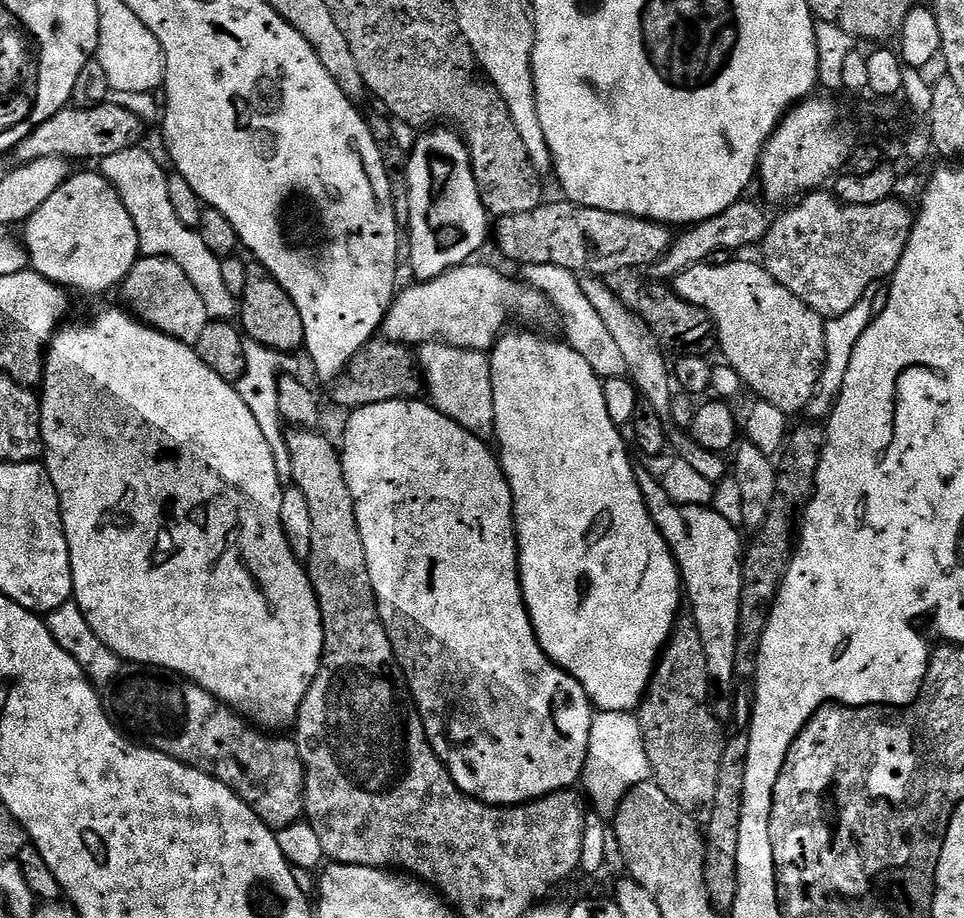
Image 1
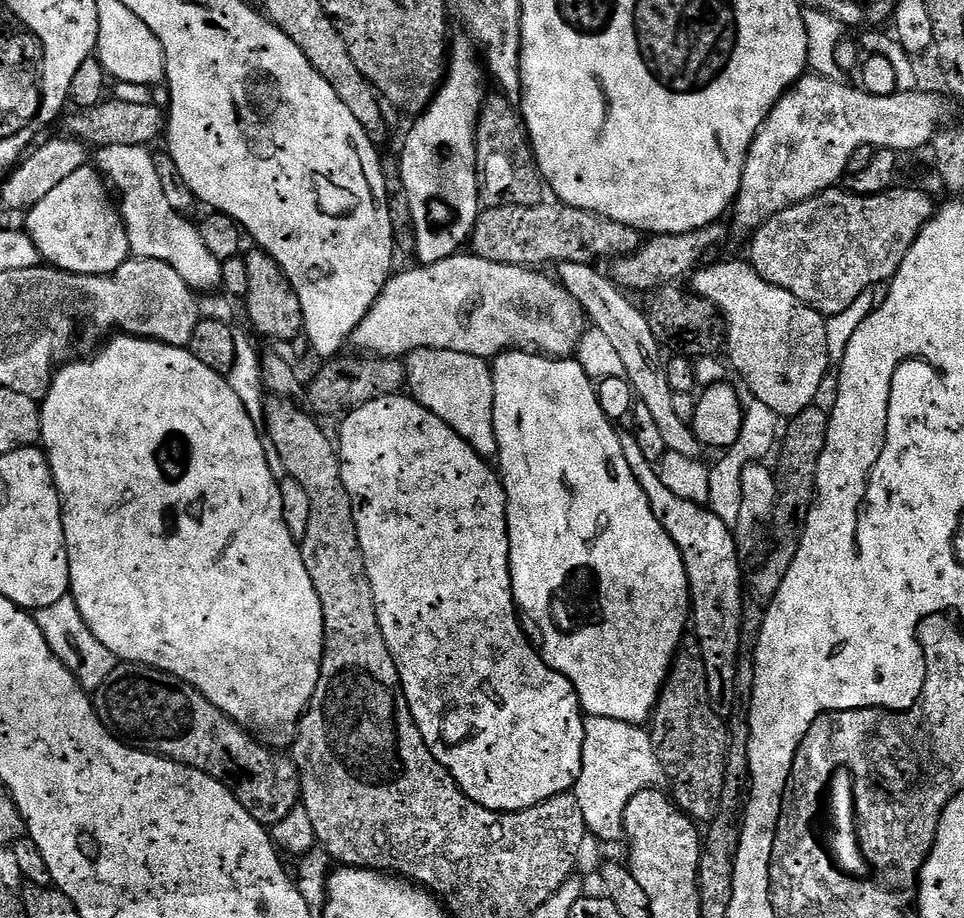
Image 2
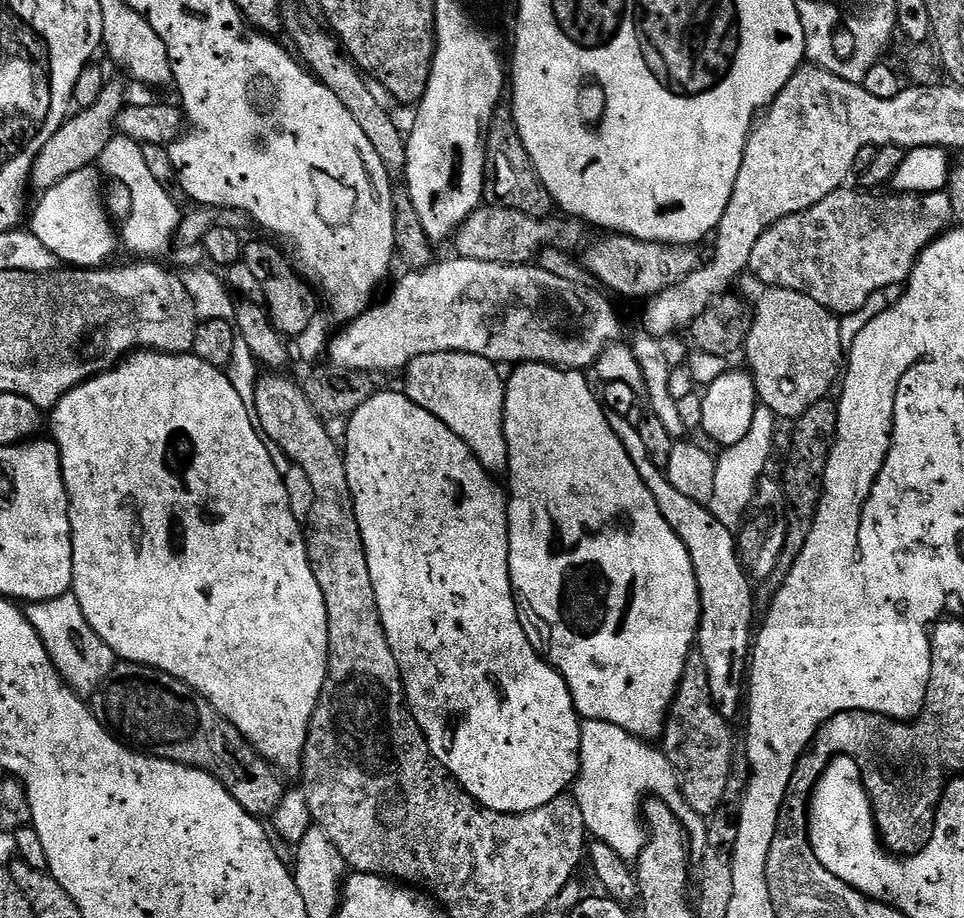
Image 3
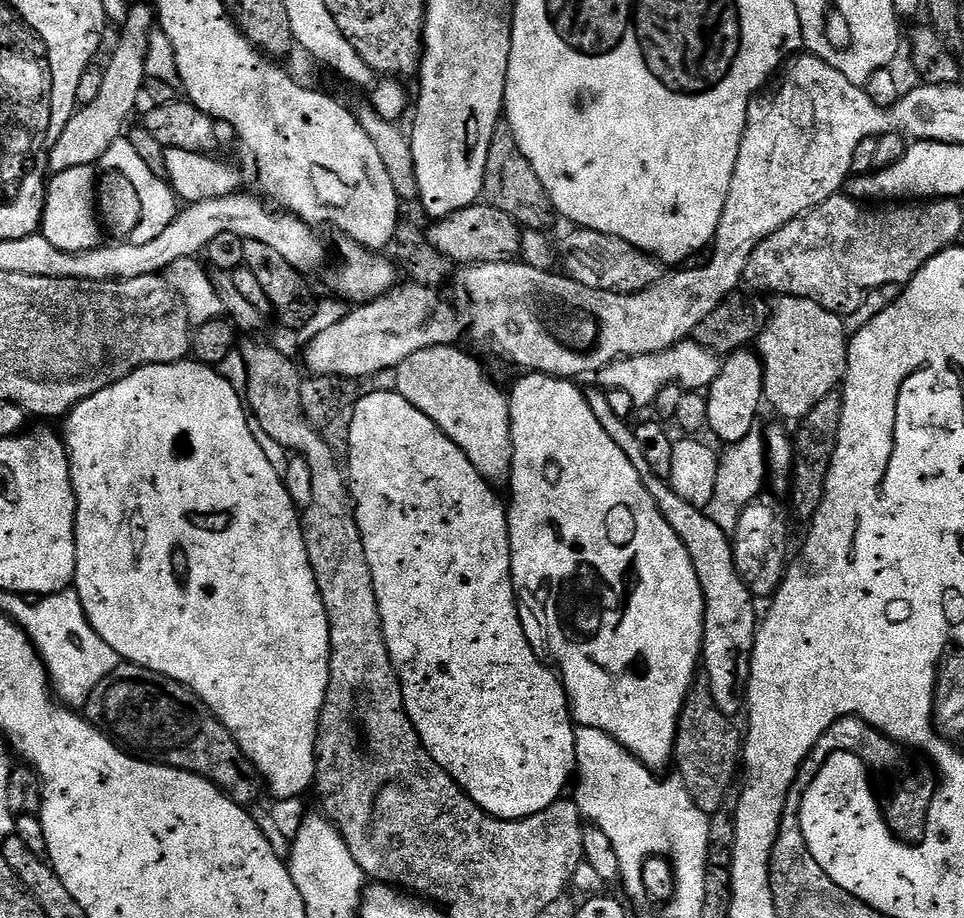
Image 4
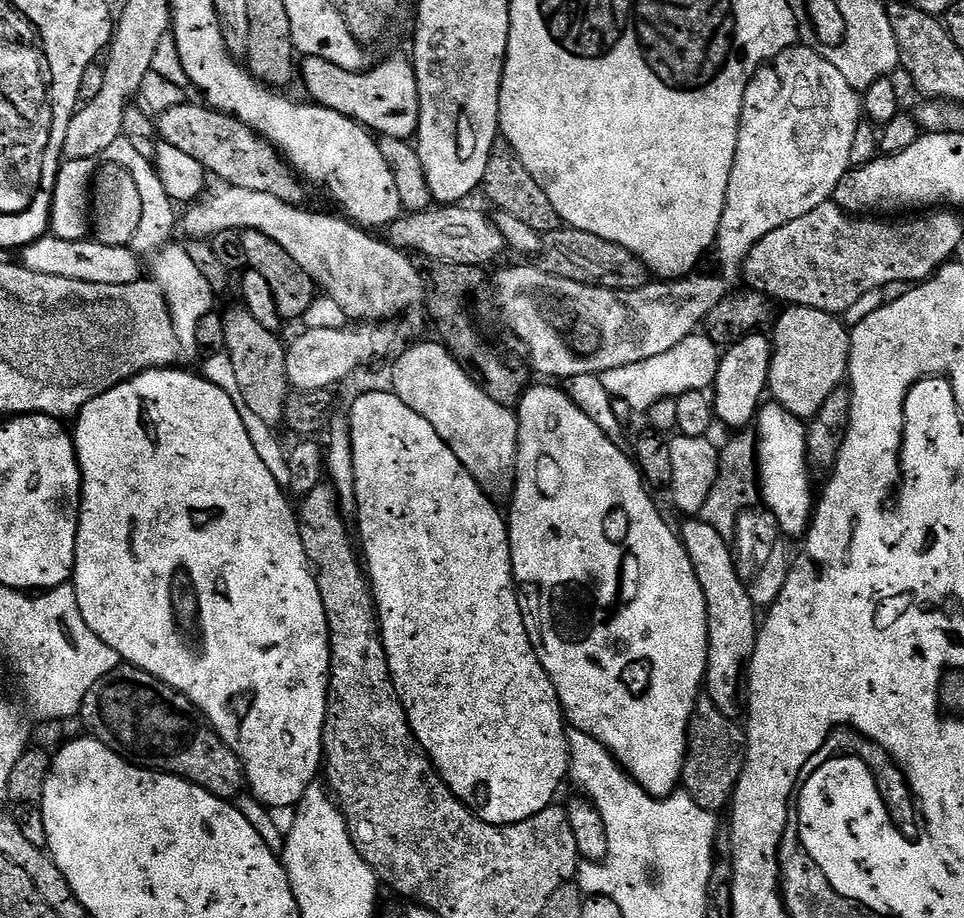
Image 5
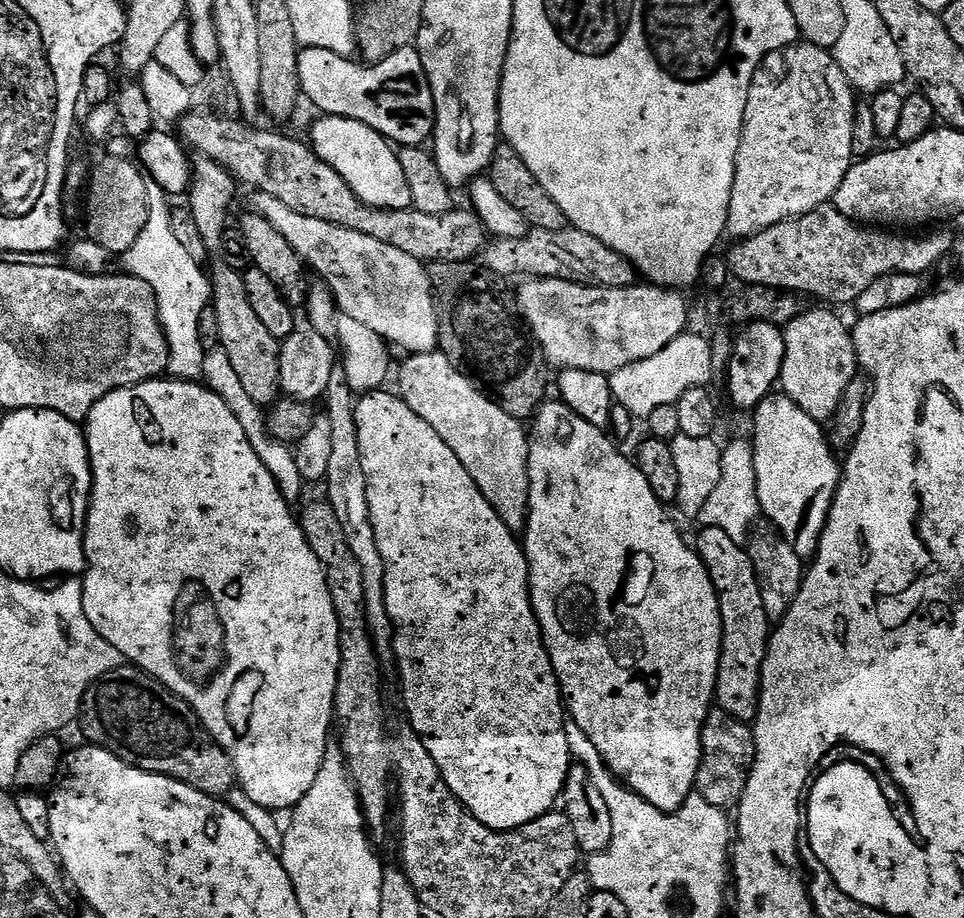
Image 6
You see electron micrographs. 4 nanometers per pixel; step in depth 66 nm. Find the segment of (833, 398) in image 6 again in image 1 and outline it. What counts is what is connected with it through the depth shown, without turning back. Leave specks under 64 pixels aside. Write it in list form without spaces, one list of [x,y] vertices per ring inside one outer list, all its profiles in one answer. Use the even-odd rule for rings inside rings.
[[[735,260],[726,264],[705,262],[687,268],[674,277],[674,290],[683,300],[708,311],[714,325],[715,339],[720,339],[720,352],[724,355],[725,362],[736,371],[737,378],[756,398],[770,406],[778,406],[778,410],[785,414],[804,412],[812,397],[817,395],[820,373],[824,366],[825,317],[806,306],[802,298],[790,294],[790,290],[779,284],[759,263]]]

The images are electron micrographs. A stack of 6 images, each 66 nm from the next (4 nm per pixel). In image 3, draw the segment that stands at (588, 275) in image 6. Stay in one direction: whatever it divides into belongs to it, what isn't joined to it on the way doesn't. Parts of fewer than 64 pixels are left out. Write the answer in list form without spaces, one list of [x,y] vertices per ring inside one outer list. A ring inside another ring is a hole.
[[[608,234],[603,238],[605,240],[596,240],[593,244],[591,241],[583,249],[583,266],[593,281],[597,280],[614,295],[625,296],[628,300],[647,301],[659,292],[680,284],[702,264],[697,249],[692,246],[646,242],[619,234]]]

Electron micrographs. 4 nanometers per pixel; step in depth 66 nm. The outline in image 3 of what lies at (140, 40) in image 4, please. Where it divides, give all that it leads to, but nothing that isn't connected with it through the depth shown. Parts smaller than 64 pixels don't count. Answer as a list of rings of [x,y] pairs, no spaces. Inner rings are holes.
[[[105,83],[94,106],[69,115],[64,125],[54,134],[54,138],[50,138],[50,142],[42,146],[30,177],[31,187],[37,188],[37,193],[48,192],[54,186],[58,186],[62,178],[70,178],[70,174],[91,169],[99,161],[102,150],[106,150],[106,146],[117,131],[120,112],[126,107],[125,89],[123,83],[121,85]]]

